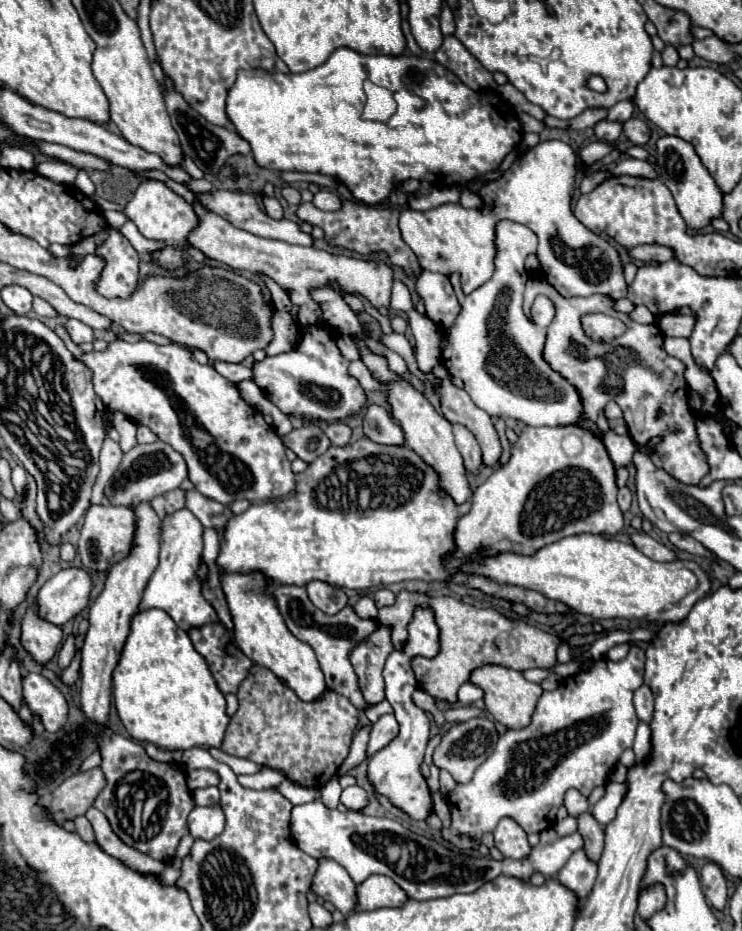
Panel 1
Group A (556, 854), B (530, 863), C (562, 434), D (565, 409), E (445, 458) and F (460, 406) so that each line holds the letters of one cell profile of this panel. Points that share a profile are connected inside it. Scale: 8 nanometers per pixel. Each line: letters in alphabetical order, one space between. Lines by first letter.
A B
C
D
E
F

